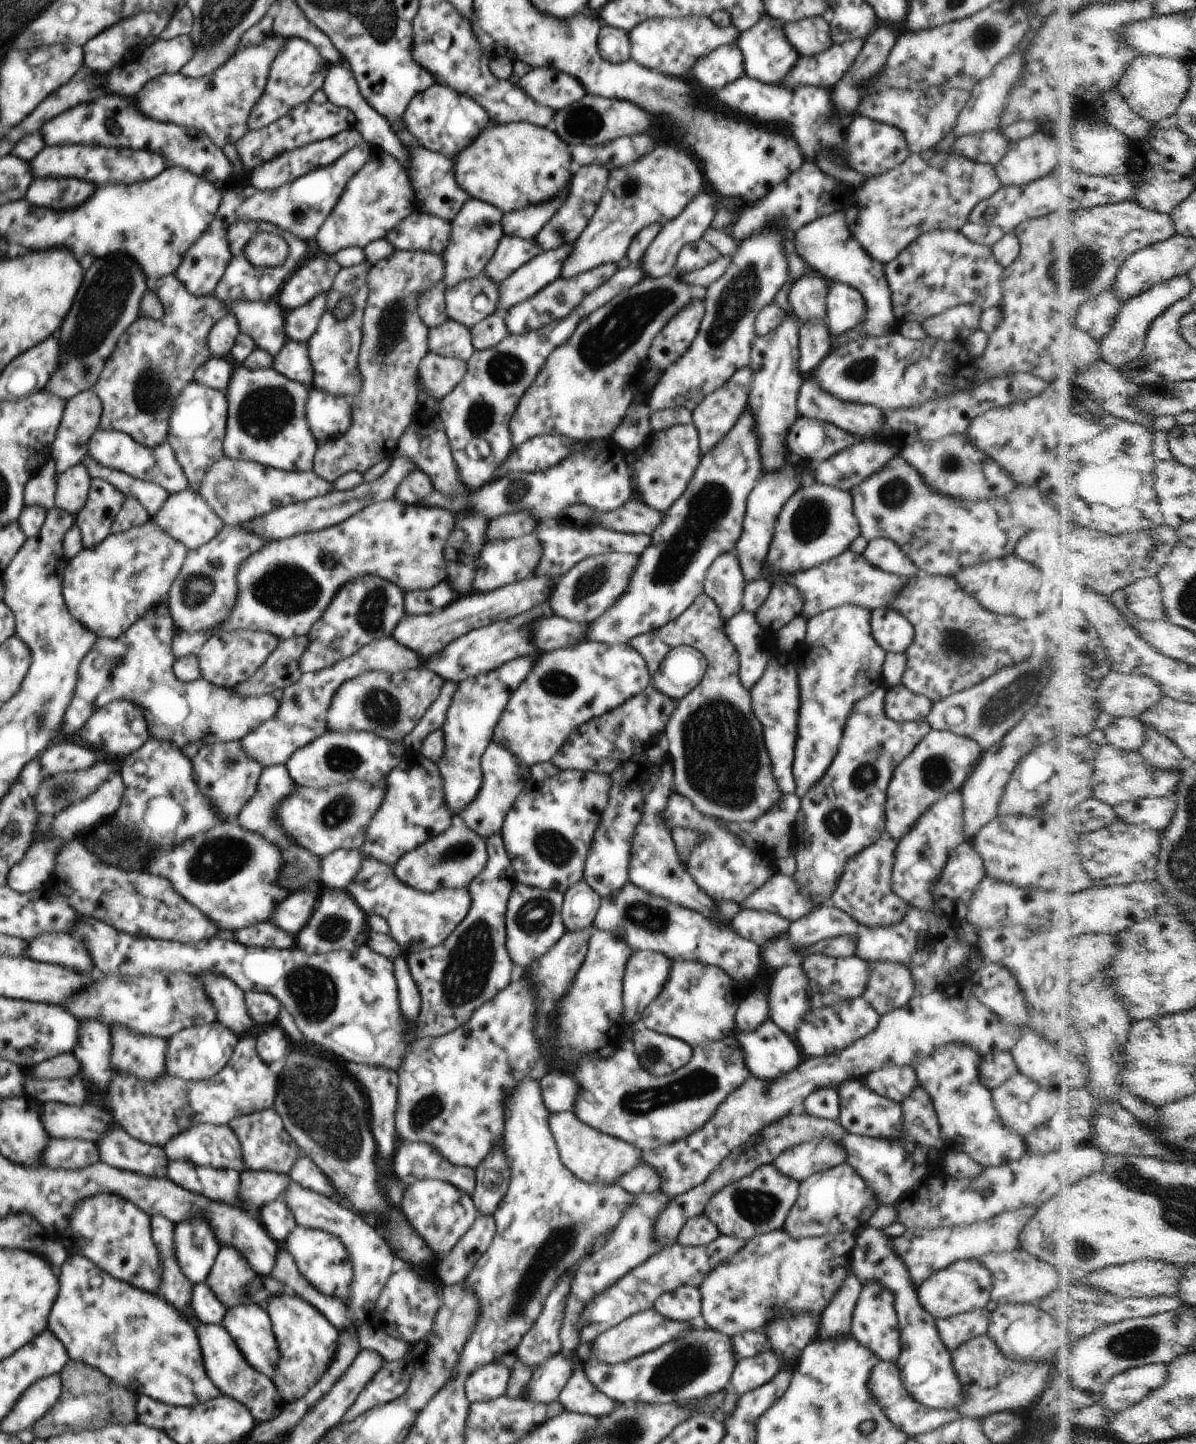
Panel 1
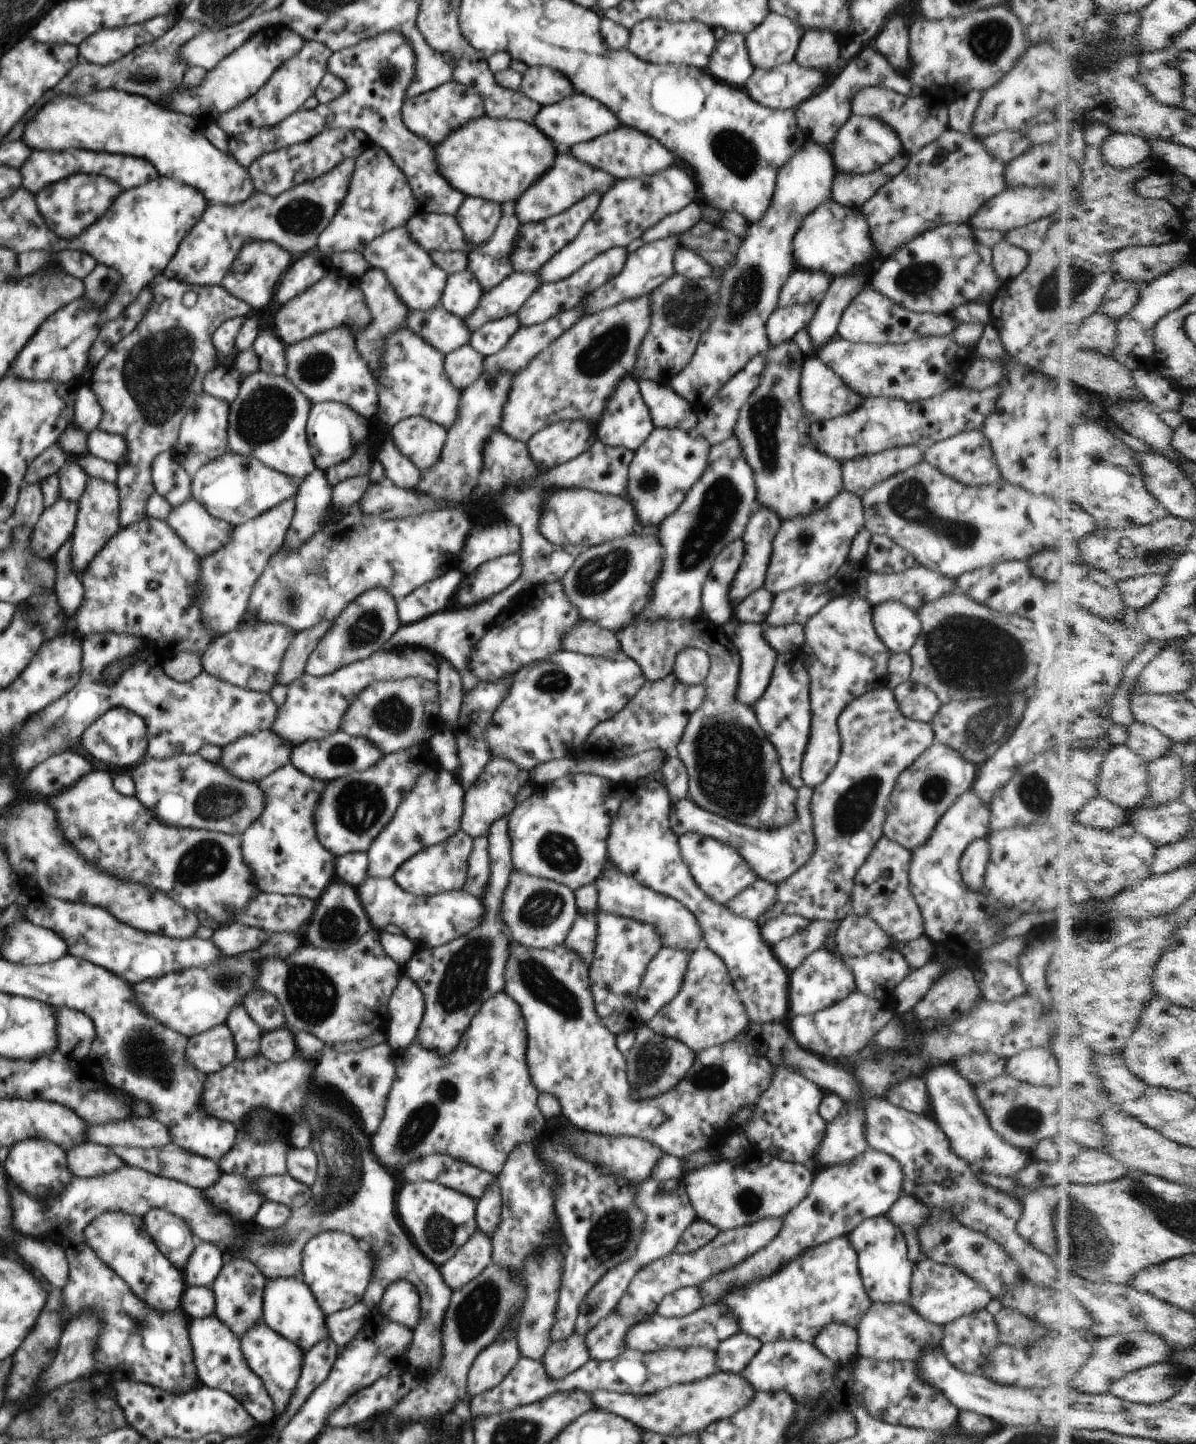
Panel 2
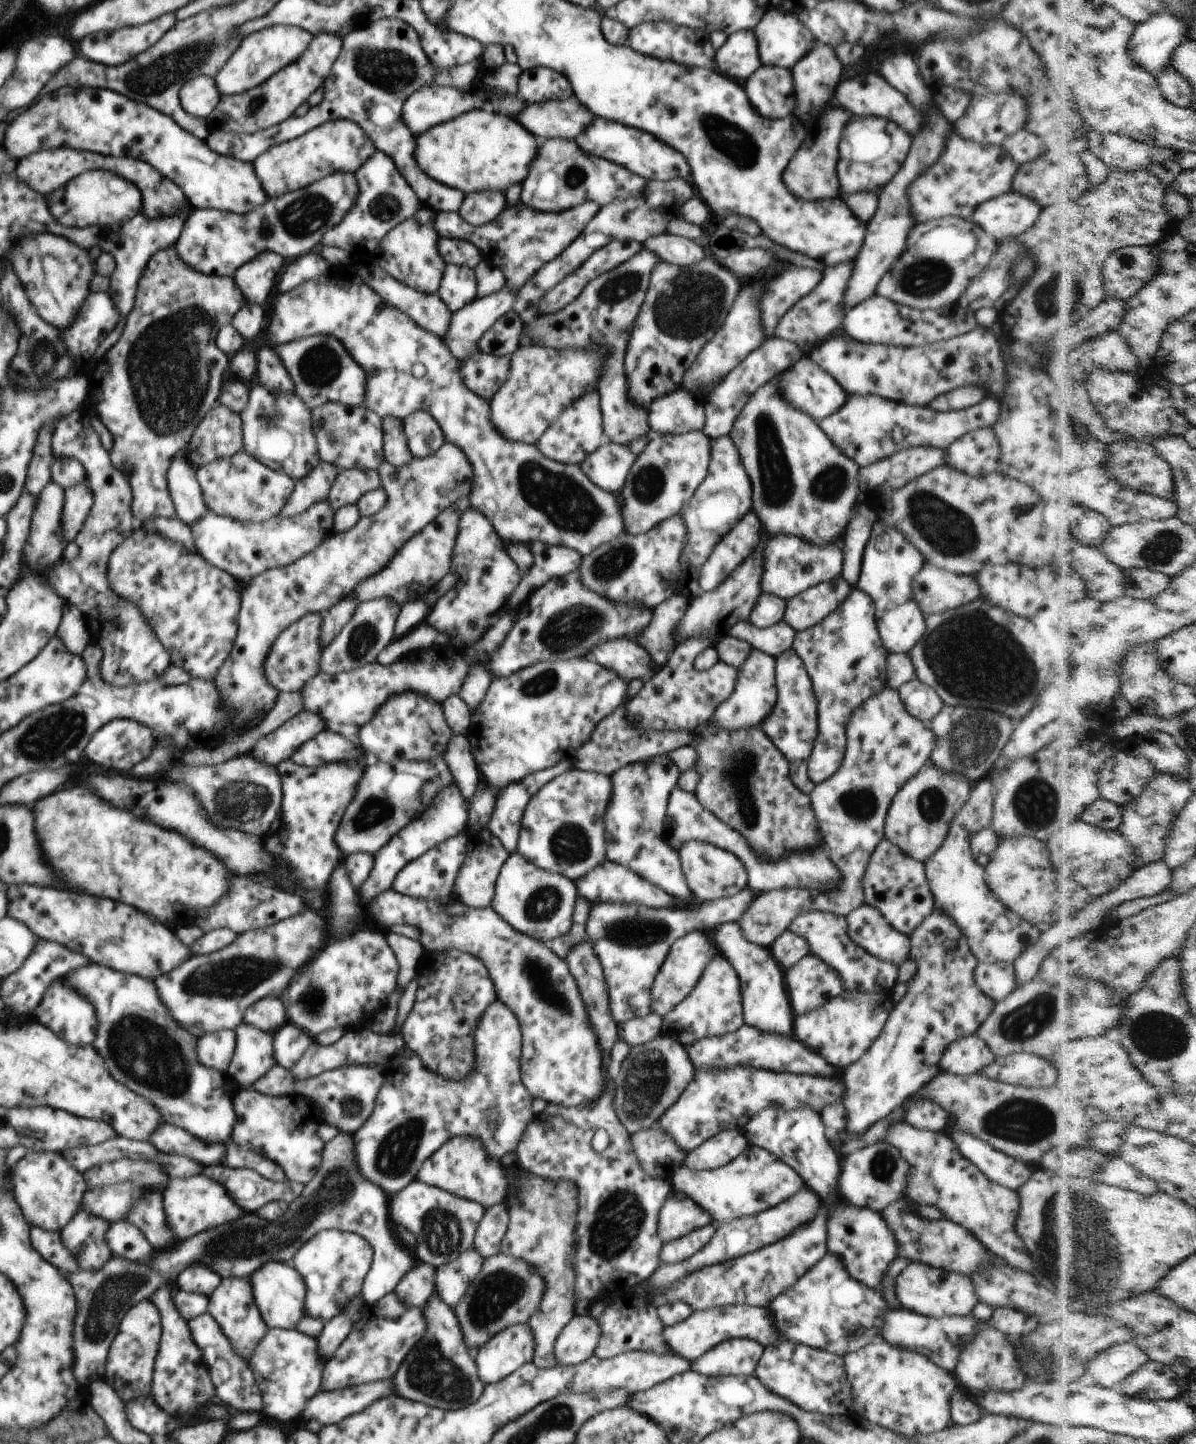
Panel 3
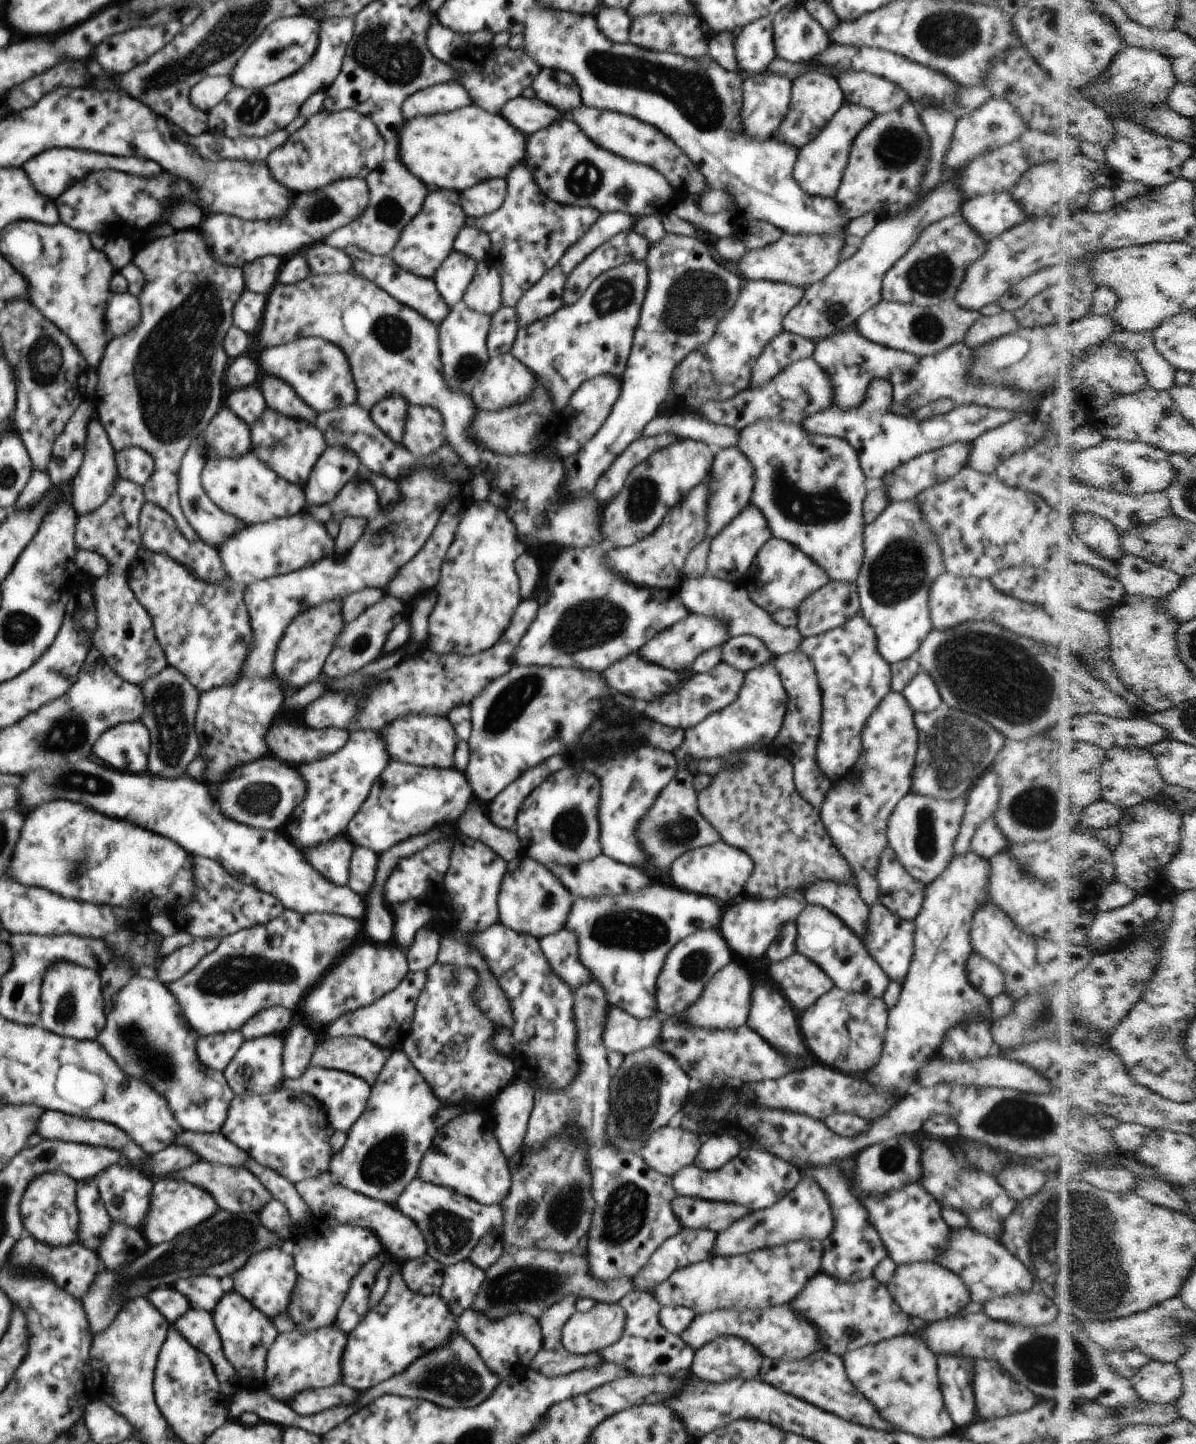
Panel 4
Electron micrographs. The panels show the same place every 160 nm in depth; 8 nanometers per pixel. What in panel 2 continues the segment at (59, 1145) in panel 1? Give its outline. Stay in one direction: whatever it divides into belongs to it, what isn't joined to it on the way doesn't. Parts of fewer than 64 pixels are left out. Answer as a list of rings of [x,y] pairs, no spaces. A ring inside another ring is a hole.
[[[90,1140],[66,1152],[67,1167],[74,1177],[89,1179],[107,1175],[126,1165],[110,1147]]]

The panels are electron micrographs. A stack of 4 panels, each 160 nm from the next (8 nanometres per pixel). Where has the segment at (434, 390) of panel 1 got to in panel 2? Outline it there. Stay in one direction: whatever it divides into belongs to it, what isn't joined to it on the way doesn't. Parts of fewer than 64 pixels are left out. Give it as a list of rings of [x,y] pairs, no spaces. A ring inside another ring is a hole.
[[[470,344],[454,350],[444,358],[443,369],[446,371],[446,378],[458,390],[468,388],[482,374],[484,358],[485,356],[478,354]]]

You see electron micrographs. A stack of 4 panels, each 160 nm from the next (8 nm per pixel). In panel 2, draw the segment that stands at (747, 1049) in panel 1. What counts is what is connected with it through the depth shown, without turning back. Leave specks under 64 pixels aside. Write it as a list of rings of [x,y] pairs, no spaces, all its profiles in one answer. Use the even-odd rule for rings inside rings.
[[[776,1068],[770,1088],[762,1094],[760,1102],[756,1102],[754,1114],[744,1126],[750,1146],[761,1154],[770,1154],[783,1161],[812,1165],[814,1150],[818,1150],[826,1134],[827,1122],[818,1114],[822,1094],[824,1092],[814,1082],[804,1080],[794,1070]]]

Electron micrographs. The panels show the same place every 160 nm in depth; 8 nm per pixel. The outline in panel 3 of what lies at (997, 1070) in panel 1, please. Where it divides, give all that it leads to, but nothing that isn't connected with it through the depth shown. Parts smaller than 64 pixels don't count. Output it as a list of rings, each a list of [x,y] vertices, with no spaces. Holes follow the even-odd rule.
[[[974,1033],[951,1042],[944,1049],[940,1066],[942,1072],[965,1077],[980,1073],[995,1057],[987,1042]]]

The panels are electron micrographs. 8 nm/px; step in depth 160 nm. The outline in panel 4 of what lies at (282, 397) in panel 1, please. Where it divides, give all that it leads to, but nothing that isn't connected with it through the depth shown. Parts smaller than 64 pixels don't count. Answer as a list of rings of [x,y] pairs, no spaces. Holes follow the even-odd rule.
[[[267,406],[263,415],[250,427],[251,452],[265,462],[278,476],[304,488],[318,458],[327,449],[323,432],[302,419],[288,418]]]

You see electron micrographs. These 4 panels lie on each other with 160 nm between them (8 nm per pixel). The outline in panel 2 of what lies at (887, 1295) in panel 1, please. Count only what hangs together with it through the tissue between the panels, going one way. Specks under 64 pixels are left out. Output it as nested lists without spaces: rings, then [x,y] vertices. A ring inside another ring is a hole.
[[[873,1302],[864,1310],[860,1322],[856,1324],[858,1337],[857,1354],[877,1361],[914,1361],[926,1346],[940,1347],[944,1336],[944,1327],[936,1326],[922,1318],[913,1308],[906,1304]]]

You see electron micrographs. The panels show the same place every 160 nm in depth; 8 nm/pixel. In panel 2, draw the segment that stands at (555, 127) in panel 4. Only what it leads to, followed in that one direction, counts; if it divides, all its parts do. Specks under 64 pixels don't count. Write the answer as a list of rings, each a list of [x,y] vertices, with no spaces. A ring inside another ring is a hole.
[[[558,153],[554,166],[550,166],[550,172],[546,172],[542,178],[538,178],[538,182],[534,182],[534,186],[530,186],[530,190],[526,190],[526,194],[522,194],[522,198],[518,198],[516,201],[515,213],[518,222],[540,222],[544,218],[560,214],[588,194],[600,192],[600,195],[603,196],[612,188],[614,182],[616,182],[614,176],[604,174],[604,170],[596,170],[584,162],[578,162],[572,154]]]

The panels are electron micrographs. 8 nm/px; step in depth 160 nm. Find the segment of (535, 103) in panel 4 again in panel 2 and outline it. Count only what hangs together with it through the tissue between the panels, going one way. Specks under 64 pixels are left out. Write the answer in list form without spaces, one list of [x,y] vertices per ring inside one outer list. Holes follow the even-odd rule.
[[[575,93],[564,98],[562,102],[544,105],[541,108],[542,110],[534,117],[532,124],[538,126],[542,132],[546,132],[546,136],[554,142],[554,146],[558,146],[560,154],[570,152],[570,146],[577,145],[576,142],[588,142],[588,140],[598,138],[600,134],[606,134],[618,128],[618,114],[608,110],[602,102],[584,94]]]

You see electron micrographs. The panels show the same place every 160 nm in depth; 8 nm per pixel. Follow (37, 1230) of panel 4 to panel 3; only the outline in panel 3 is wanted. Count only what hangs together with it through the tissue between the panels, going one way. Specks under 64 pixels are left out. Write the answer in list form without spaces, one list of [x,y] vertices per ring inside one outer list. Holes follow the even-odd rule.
[[[30,1151],[16,1163],[10,1175],[13,1178],[13,1194],[28,1224],[40,1226],[44,1230],[60,1232],[81,1208],[81,1200],[88,1184],[83,1174],[78,1172],[60,1154],[52,1151]]]

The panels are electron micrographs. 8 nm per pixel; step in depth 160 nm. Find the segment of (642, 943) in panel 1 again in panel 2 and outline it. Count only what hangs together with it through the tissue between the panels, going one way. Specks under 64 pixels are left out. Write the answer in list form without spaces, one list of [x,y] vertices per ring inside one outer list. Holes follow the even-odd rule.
[[[608,862],[593,884],[596,884],[597,889],[598,911],[604,914],[616,914],[622,918],[632,918],[646,926],[652,926],[654,930],[658,930],[663,947],[688,950],[693,953],[698,948],[707,946],[702,937],[702,928],[698,924],[698,918],[690,910],[687,910],[674,898],[643,886],[628,874],[622,873],[613,864]]]

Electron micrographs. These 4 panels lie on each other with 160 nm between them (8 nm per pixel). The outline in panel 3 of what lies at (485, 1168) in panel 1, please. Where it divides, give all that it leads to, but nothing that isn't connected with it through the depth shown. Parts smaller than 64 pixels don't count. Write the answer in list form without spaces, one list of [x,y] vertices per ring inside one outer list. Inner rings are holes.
[[[498,1203],[485,1210],[475,1232],[472,1246],[484,1260],[500,1253],[502,1237],[506,1232],[508,1223],[509,1214],[506,1203]]]

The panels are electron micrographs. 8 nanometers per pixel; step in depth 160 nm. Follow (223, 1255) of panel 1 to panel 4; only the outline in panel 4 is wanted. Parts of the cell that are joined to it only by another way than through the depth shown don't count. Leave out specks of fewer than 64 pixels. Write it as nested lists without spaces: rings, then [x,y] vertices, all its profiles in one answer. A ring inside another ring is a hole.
[[[234,1290],[225,1292],[211,1313],[228,1362],[245,1385],[259,1387],[263,1383],[268,1351],[279,1333],[273,1320]]]

